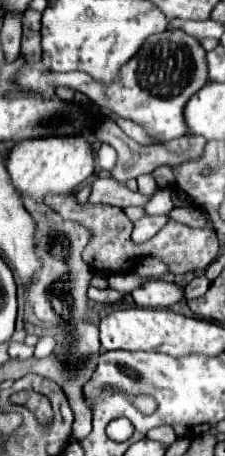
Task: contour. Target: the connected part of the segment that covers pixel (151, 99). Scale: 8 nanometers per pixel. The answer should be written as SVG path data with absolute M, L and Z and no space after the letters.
M168 26L164 32L148 36L142 48L120 68L120 72L110 84L102 84L86 72L58 74L28 64L26 70L22 70L22 74L18 76L18 80L24 86L30 86L30 90L38 92L50 92L56 86L80 90L94 104L102 106L102 110L110 110L110 114L128 118L140 124L156 142L166 142L188 134L184 106L208 82L208 66L206 50L202 48L202 44L186 32Z

